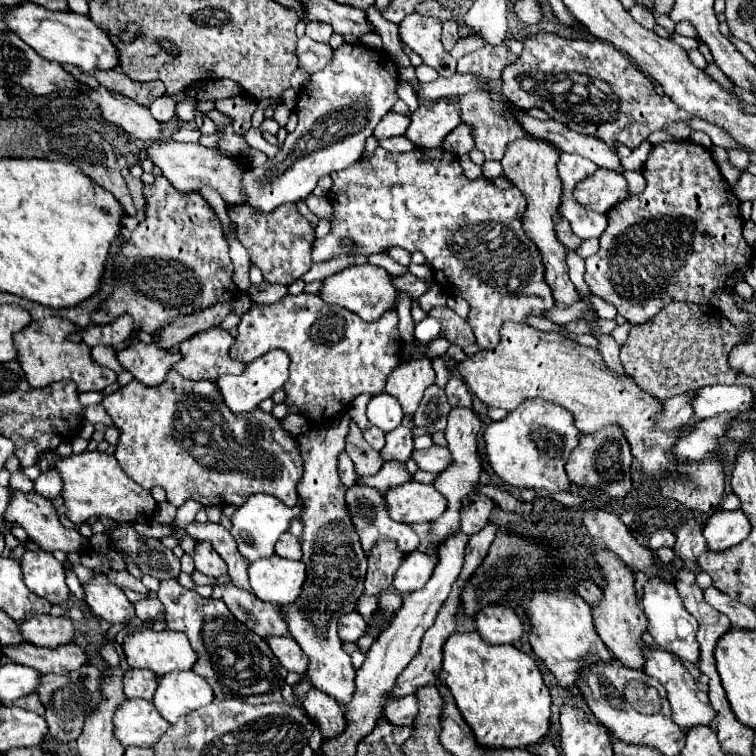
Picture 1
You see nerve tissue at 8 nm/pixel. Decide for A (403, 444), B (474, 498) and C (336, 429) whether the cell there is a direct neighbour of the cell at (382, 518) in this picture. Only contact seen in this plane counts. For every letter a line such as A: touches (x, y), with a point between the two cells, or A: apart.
A: apart
B: apart
C: touches (352, 523)

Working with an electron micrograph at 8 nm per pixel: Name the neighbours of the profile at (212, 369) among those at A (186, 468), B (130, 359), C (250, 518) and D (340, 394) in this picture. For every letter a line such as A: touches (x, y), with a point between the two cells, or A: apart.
A: touches (191, 379)
B: touches (177, 360)
C: apart
D: touches (233, 356)

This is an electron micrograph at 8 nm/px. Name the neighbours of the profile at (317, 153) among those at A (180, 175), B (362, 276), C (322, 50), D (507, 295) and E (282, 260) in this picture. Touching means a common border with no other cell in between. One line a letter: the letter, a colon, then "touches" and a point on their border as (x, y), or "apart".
A: touches (243, 185)
B: apart
C: touches (325, 66)
D: touches (347, 166)
E: touches (267, 212)

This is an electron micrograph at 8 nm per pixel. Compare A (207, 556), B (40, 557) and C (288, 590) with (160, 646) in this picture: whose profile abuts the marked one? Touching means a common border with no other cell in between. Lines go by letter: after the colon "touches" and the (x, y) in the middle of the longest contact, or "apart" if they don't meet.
A: apart
B: apart
C: apart

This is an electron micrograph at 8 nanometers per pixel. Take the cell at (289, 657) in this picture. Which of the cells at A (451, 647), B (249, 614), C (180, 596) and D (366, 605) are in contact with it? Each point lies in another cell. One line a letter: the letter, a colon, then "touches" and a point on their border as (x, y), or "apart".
A: apart
B: touches (277, 636)
C: touches (275, 656)
D: apart

